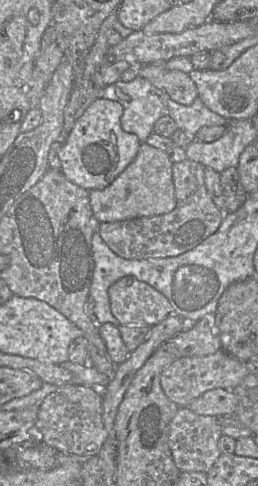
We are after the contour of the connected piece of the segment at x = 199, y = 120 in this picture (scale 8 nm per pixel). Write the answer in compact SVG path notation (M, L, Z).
M199 97L191 105L180 104L169 98L168 112L178 128L193 138L198 130L204 126L227 126L229 123L226 118L206 107Z

